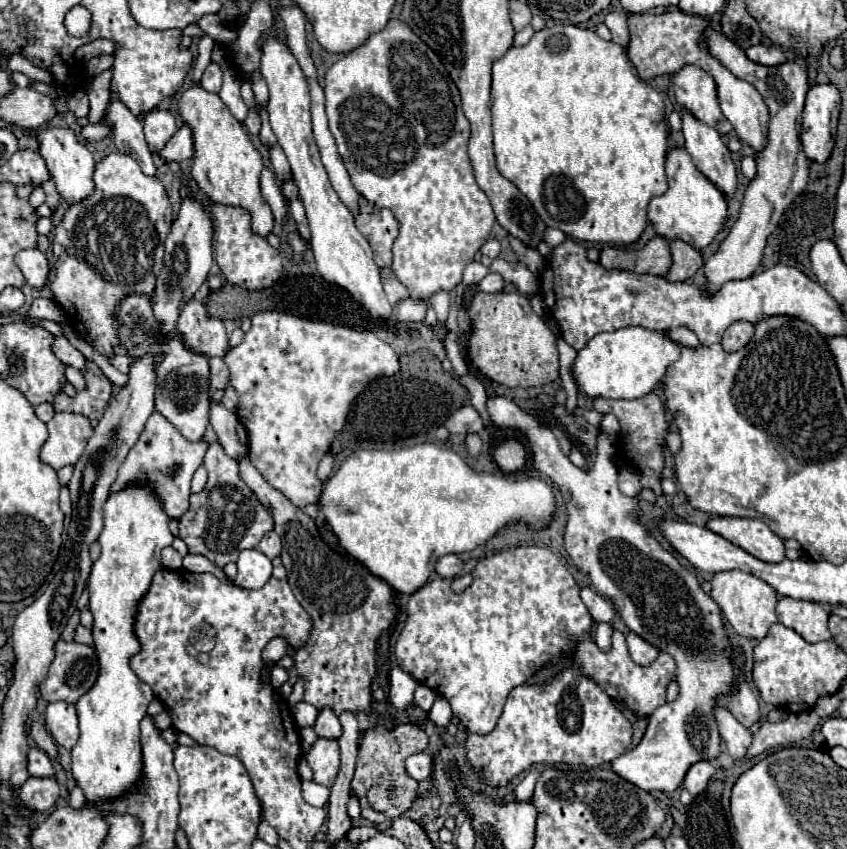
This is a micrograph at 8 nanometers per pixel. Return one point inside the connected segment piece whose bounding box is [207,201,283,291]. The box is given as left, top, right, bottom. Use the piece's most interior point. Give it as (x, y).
(245, 259)

